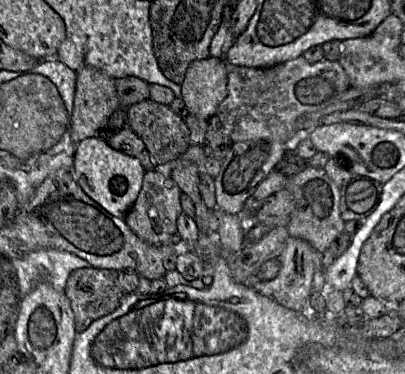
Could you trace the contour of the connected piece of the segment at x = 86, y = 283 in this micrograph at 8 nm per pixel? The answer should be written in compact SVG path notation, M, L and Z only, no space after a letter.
M92 267L72 271L67 278L64 293L71 304L76 333L83 332L95 320L114 312L125 296L119 287L117 271Z

